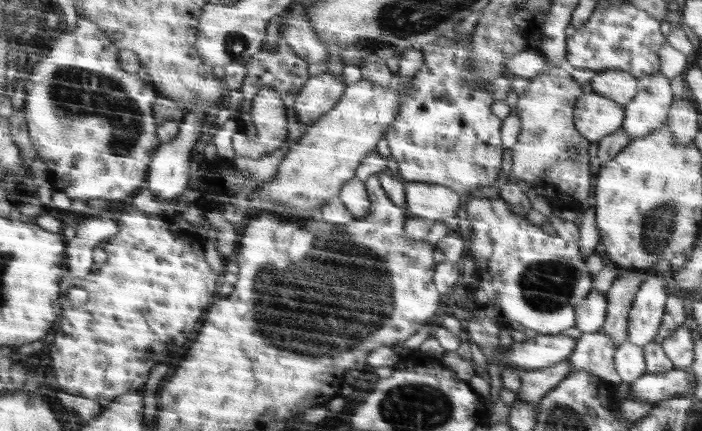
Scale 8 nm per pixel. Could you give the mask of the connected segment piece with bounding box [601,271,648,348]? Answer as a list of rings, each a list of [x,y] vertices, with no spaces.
[[[629,271],[625,276],[618,275],[608,290],[607,313],[601,330],[613,340],[616,348],[627,340],[627,322],[632,301],[640,286],[648,278],[642,271]]]

